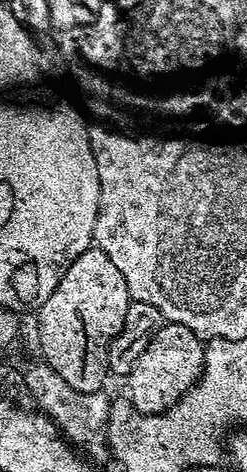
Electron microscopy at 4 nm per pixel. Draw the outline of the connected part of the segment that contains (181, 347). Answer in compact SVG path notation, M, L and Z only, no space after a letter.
M161 323L160 329L150 338L146 345L146 350L138 357L138 362L134 362L134 370L126 378L128 384L128 396L133 408L144 416L159 416L161 412L166 412L173 408L189 390L200 380L200 372L204 369L204 344L201 337L186 330L184 326L177 324Z

